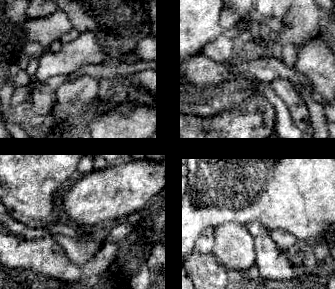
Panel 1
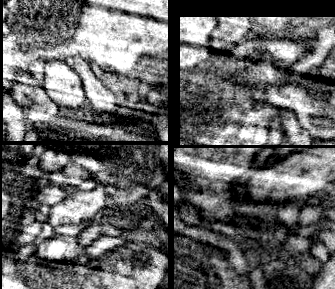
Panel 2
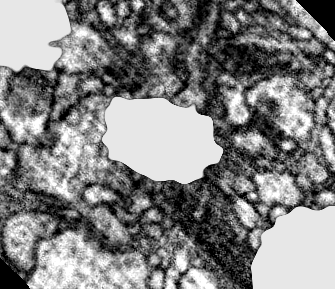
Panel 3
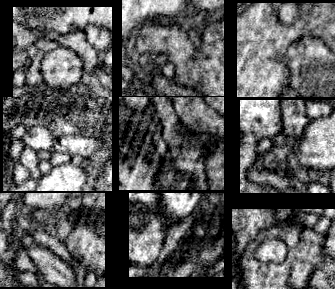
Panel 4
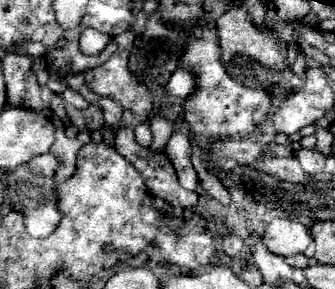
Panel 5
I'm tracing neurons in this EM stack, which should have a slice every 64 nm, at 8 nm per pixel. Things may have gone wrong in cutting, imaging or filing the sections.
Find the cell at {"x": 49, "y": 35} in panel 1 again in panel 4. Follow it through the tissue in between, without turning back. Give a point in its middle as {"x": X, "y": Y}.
{"x": 70, "y": 145}

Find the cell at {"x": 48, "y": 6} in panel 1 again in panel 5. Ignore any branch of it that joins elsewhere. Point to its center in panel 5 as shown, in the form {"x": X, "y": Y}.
{"x": 311, "y": 161}

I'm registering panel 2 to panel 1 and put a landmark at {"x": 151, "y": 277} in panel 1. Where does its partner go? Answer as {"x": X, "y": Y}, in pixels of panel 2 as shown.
{"x": 329, "y": 270}

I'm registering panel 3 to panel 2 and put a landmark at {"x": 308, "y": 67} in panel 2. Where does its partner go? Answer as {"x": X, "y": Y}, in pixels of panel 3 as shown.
{"x": 1, "y": 146}

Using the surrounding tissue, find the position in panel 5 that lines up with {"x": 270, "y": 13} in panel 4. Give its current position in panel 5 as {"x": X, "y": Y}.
{"x": 75, "y": 265}

